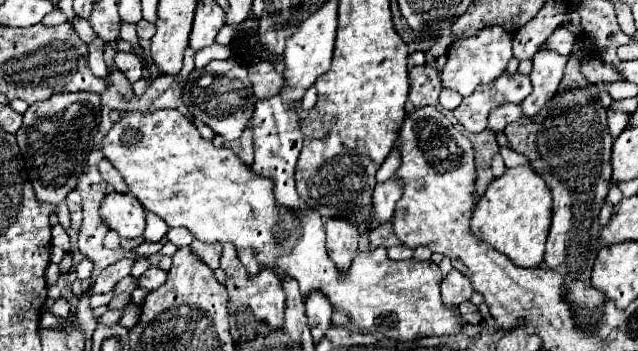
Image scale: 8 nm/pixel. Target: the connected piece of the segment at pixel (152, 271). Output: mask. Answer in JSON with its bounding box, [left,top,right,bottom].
[139,267,167,291]

